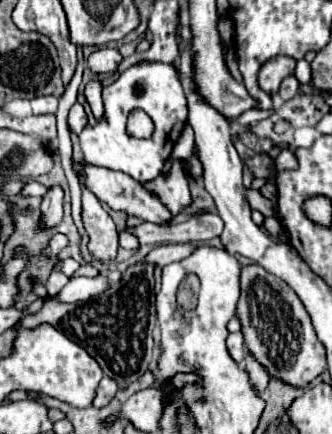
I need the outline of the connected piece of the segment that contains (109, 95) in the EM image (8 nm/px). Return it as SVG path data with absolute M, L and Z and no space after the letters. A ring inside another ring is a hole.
M142 60L122 72L114 84L106 86L102 90L102 98L106 108L104 118L94 126L86 126L78 136L84 160L110 170L120 170L138 182L154 180L154 176L160 174L164 162L170 158L188 116L186 96L176 68L166 62ZM134 108L146 110L146 114L154 120L154 134L150 140L138 140L126 134L126 118Z

